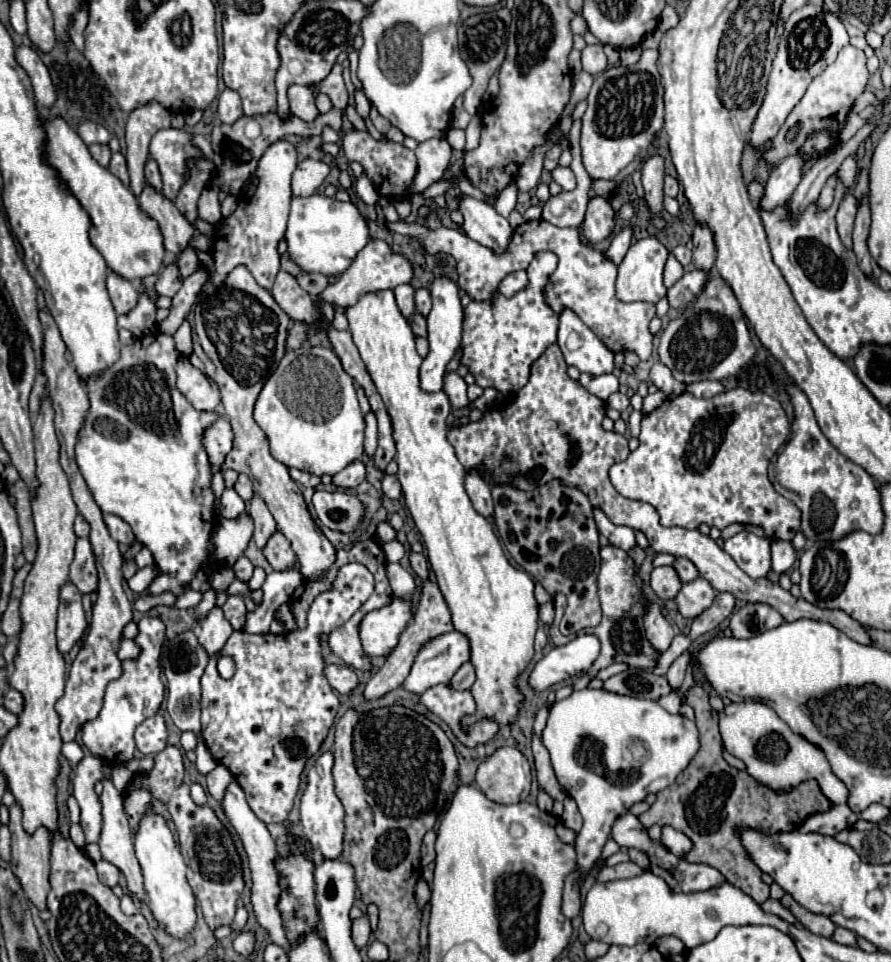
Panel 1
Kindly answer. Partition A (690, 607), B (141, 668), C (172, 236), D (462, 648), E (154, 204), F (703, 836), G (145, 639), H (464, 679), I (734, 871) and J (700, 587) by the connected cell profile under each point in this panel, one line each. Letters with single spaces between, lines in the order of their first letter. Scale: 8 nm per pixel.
A J
B G
C E
D
F I
H

